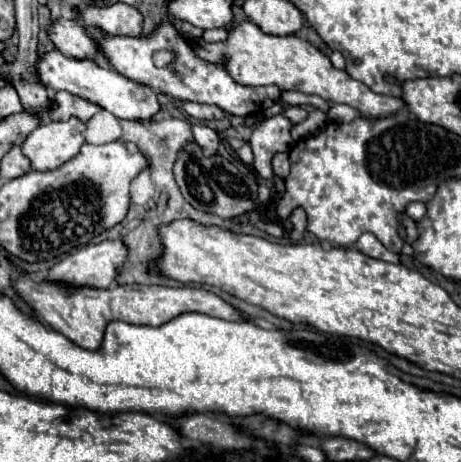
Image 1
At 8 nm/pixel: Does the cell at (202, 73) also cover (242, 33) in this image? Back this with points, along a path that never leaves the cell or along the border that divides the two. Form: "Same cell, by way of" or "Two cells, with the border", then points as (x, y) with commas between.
Two cells, with the border (188, 39), (190, 47), (193, 47), (195, 54), (199, 58), (206, 60), (206, 63), (225, 67), (235, 82), (243, 86), (267, 86)

